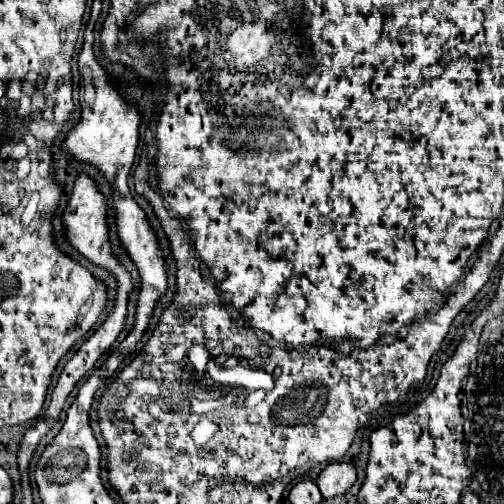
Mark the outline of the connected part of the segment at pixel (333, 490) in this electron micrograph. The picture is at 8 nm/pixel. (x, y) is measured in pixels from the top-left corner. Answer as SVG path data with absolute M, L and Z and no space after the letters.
M346 462L328 464L316 480L324 498L334 498L336 494L344 494L354 482L356 482L356 468L354 464Z

